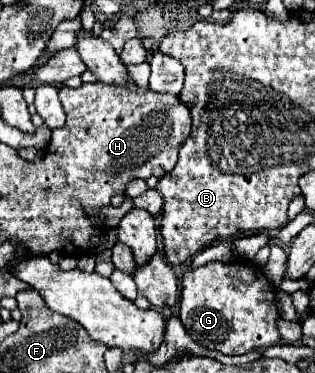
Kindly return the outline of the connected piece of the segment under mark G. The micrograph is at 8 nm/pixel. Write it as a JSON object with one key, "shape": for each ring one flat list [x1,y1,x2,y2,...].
{"shape":[[206,263,182,275,180,321,188,335,202,347,224,355,246,355,280,341,274,299,276,289,256,267,248,263]]}

